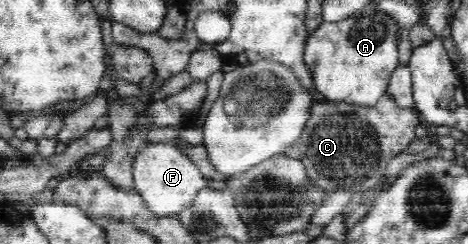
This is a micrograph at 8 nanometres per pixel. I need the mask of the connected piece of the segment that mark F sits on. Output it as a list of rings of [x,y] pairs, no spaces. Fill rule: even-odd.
[[[156,142],[143,145],[134,161],[134,189],[142,196],[147,208],[160,217],[180,214],[193,202],[196,194],[207,187],[198,167],[180,149],[170,144]]]

